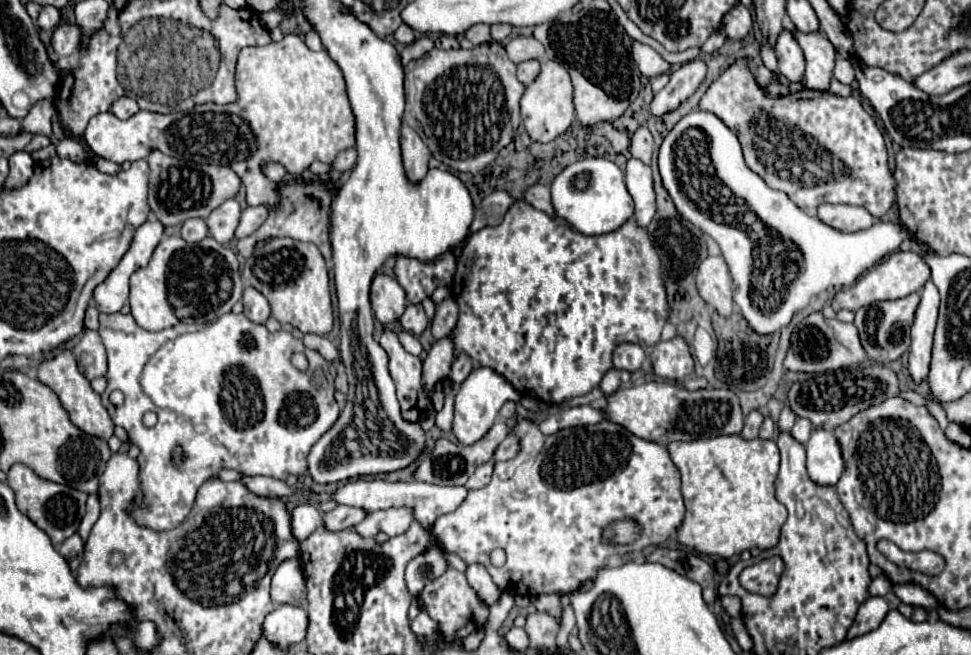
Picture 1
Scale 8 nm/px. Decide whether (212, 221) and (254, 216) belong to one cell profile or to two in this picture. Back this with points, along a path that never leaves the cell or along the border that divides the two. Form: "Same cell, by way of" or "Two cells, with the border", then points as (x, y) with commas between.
Two cells, with the border (234, 241), (235, 232), (239, 225), (241, 210), (243, 207)

